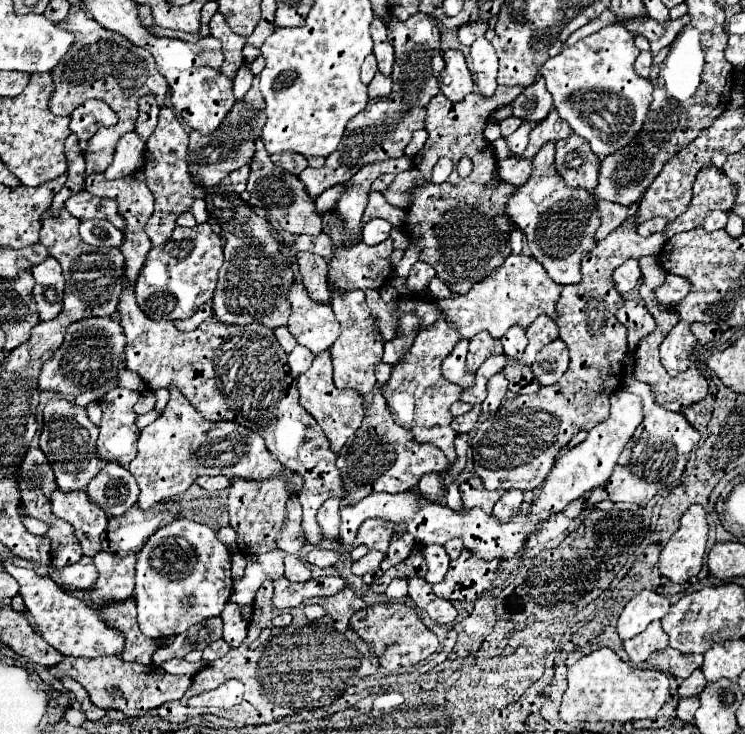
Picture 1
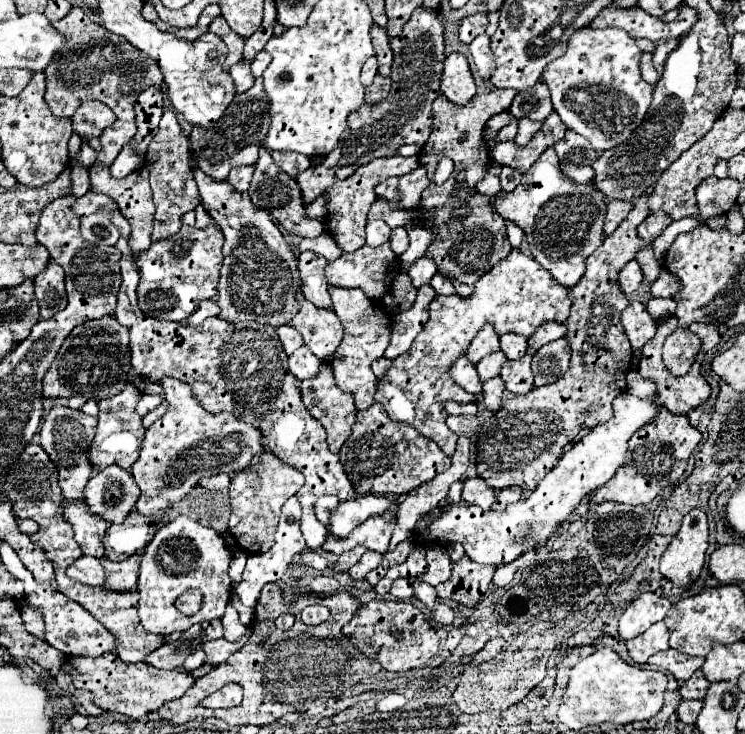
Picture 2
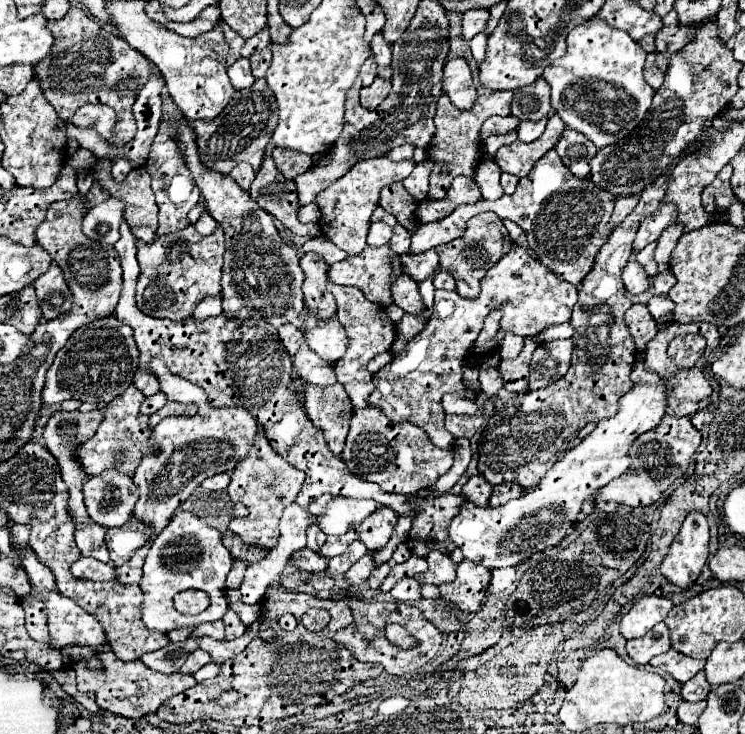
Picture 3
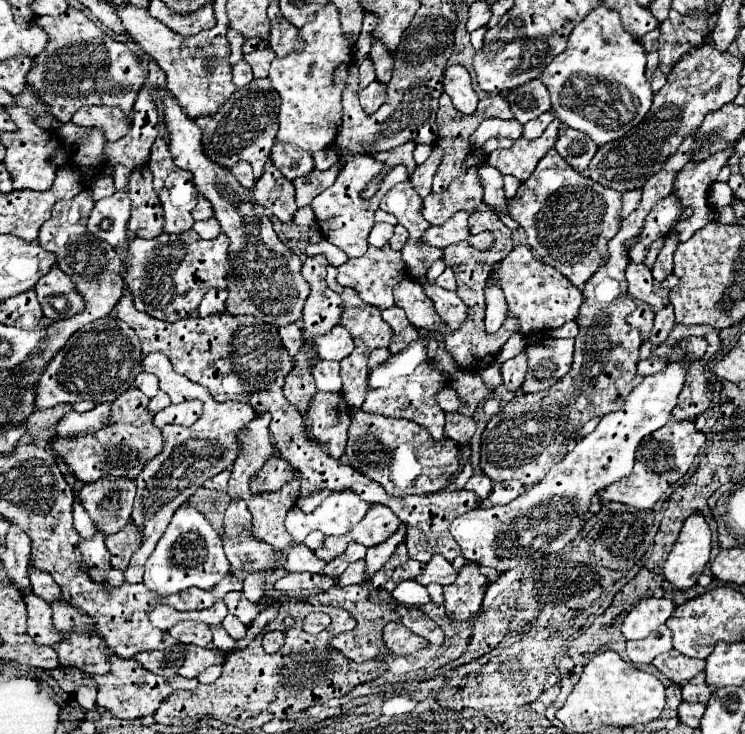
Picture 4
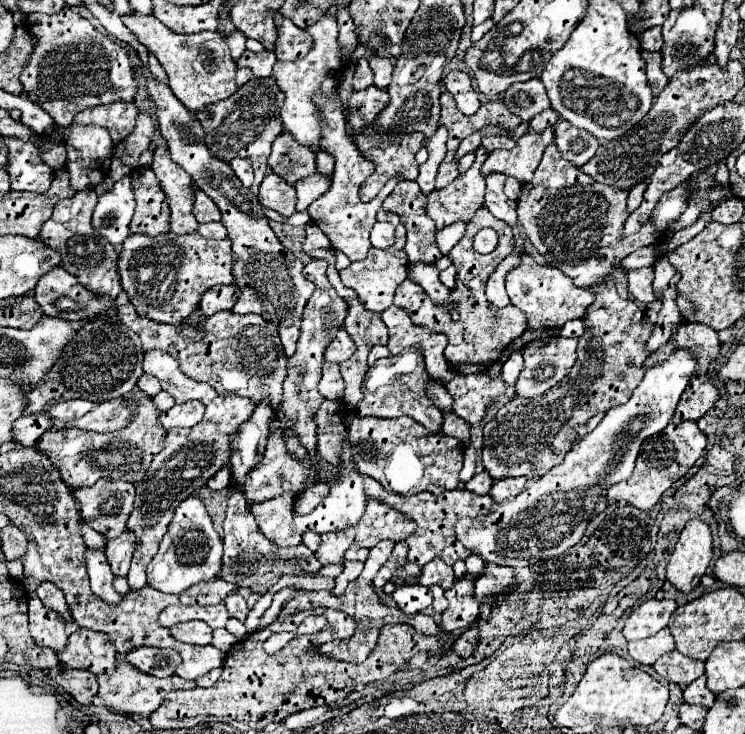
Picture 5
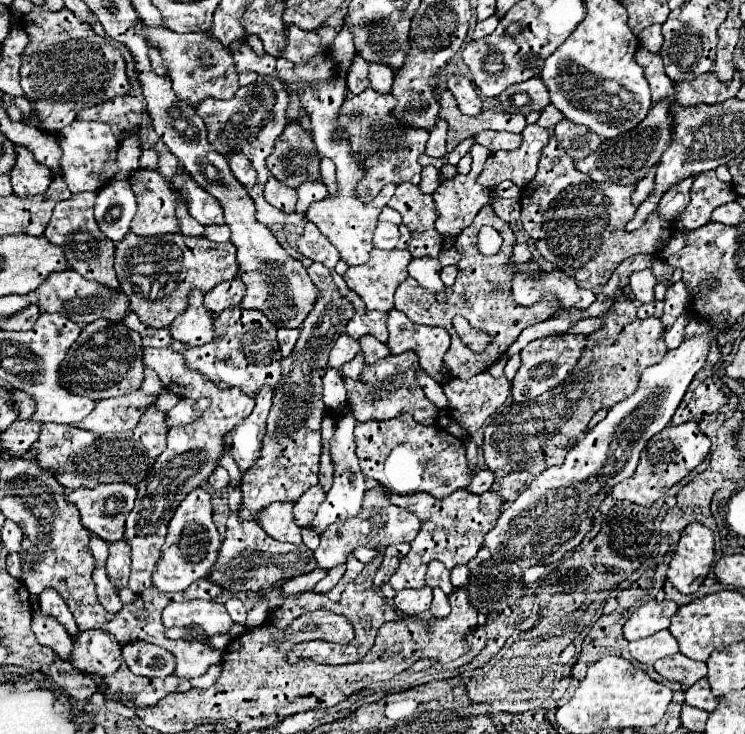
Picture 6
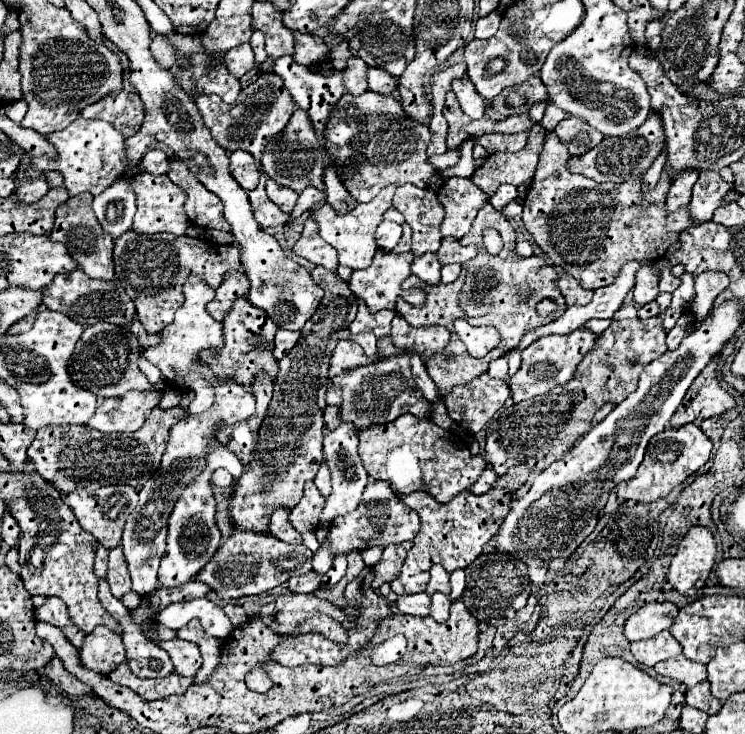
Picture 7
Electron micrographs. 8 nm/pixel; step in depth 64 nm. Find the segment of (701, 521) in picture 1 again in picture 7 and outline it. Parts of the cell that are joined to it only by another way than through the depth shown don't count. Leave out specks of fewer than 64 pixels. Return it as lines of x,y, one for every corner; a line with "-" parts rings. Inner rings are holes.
692,526
670,562
666,580
684,596
696,596
714,566
716,540
704,526

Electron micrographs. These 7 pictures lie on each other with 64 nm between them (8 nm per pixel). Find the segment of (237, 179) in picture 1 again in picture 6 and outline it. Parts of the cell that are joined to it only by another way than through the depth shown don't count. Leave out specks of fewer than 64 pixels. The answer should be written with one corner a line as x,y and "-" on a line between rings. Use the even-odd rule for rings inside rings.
230,156
230,168
234,172
234,176
250,190
256,182
256,172
250,164
250,160
246,156

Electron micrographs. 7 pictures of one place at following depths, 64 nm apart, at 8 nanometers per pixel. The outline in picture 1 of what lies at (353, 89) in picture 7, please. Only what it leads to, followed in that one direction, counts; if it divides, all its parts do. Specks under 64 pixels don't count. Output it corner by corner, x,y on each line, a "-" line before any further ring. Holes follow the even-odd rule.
370,54
370,56
366,56
366,60
364,60
364,64
362,64
362,82
364,84
370,84
370,80
374,78
374,74
376,74
376,58
374,58
374,54

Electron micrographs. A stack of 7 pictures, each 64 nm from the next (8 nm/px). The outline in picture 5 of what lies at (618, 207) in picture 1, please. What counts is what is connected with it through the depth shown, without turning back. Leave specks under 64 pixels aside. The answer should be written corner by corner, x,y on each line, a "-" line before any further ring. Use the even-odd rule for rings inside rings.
644,180
642,184
636,184
636,186
628,192
628,212
634,212
634,210
640,206
640,202
642,202
642,194
644,194
646,184
648,184
648,180

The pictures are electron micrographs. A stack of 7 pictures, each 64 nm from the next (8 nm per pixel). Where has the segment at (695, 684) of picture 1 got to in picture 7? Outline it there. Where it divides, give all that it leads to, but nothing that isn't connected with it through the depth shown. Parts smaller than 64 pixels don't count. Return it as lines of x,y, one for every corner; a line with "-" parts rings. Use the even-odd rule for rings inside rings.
706,680
700,682
700,684
696,684
696,686
692,686
686,692
686,704
692,706
692,708
704,710
706,714
716,714
720,710
720,702
712,696
710,684

